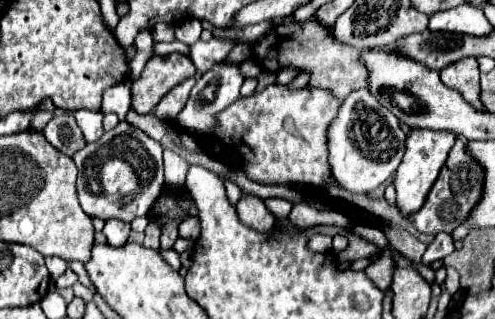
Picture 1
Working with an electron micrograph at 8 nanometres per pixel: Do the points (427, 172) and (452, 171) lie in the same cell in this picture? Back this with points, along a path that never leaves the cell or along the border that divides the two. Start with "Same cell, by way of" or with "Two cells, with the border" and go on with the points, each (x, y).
Two cells, with the border (407, 217), (408, 214), (414, 213), (422, 207), (430, 188), (437, 180), (443, 165), (448, 159), (449, 151), (453, 148), (459, 137)

